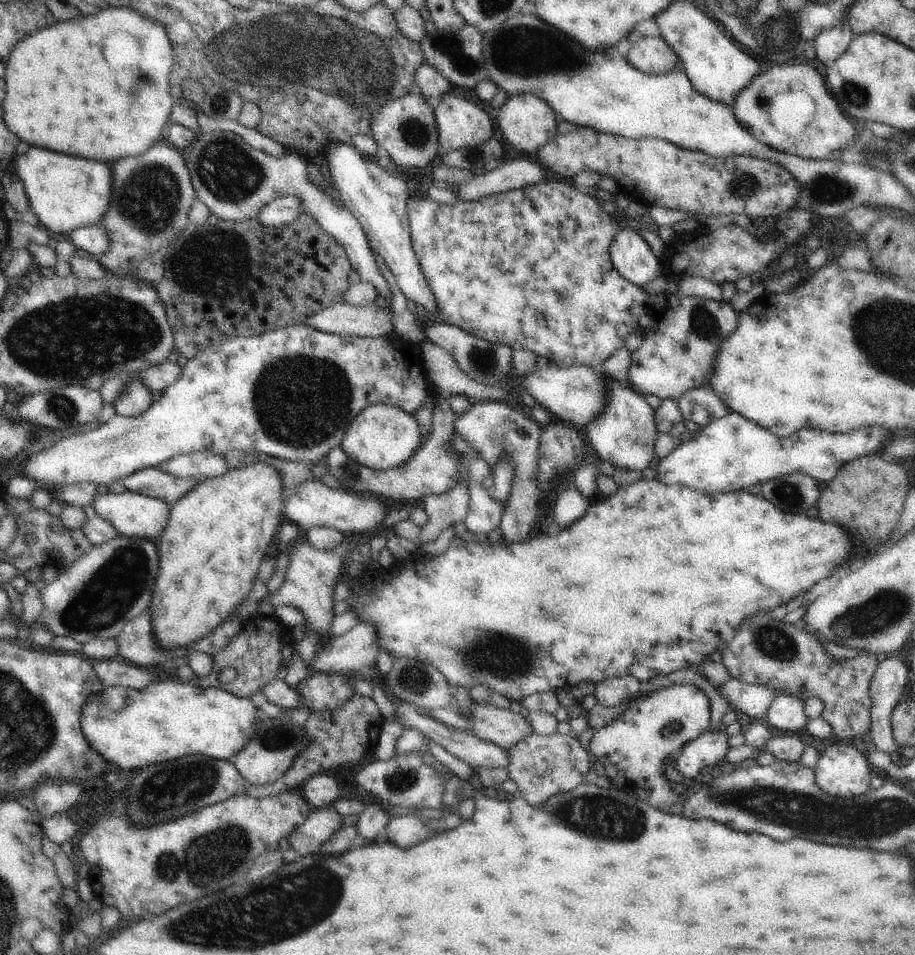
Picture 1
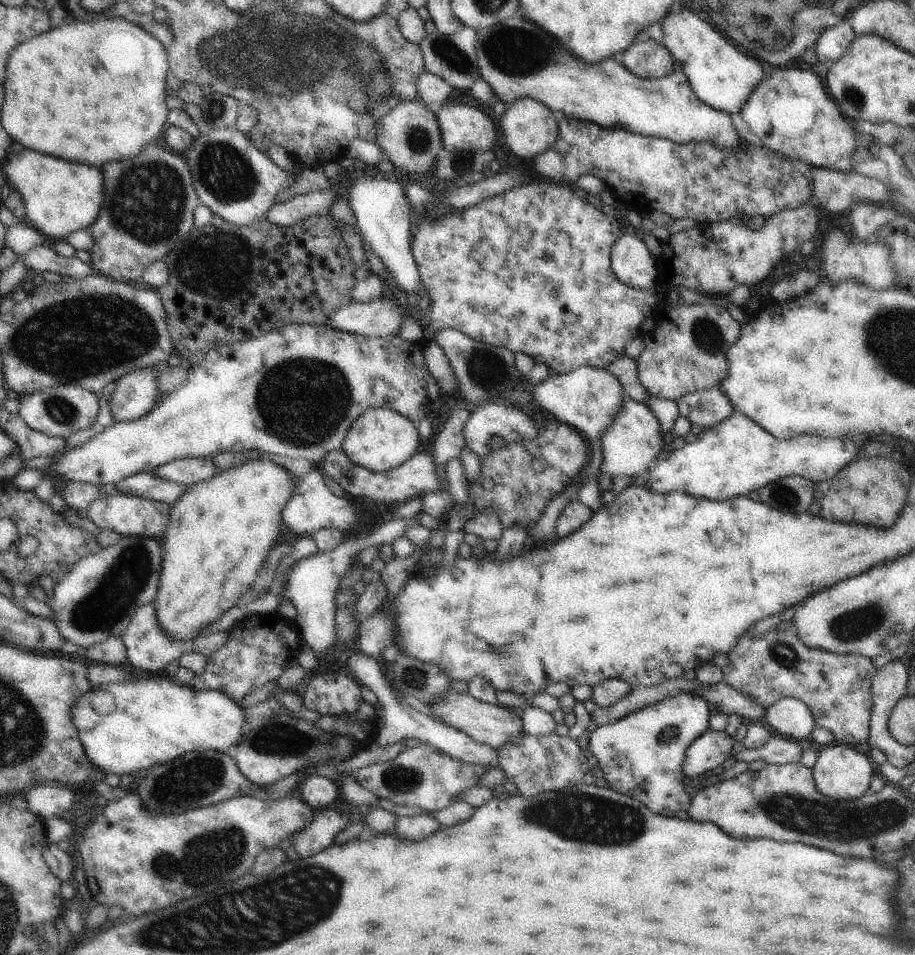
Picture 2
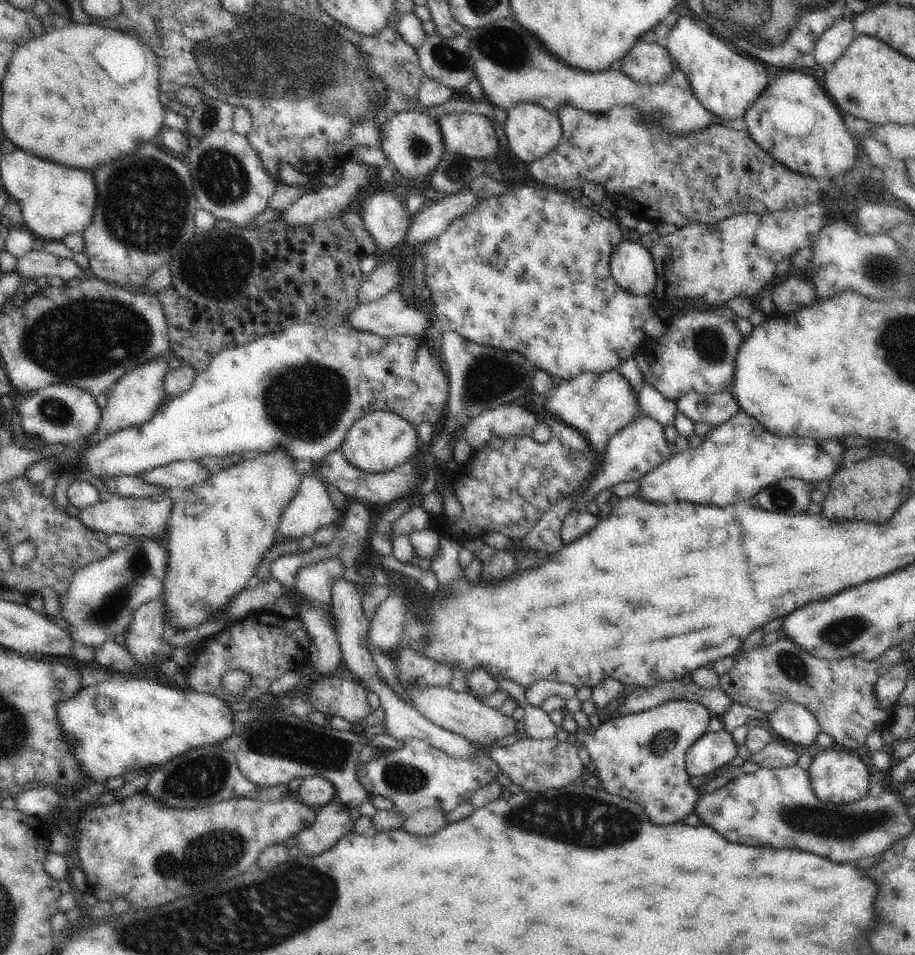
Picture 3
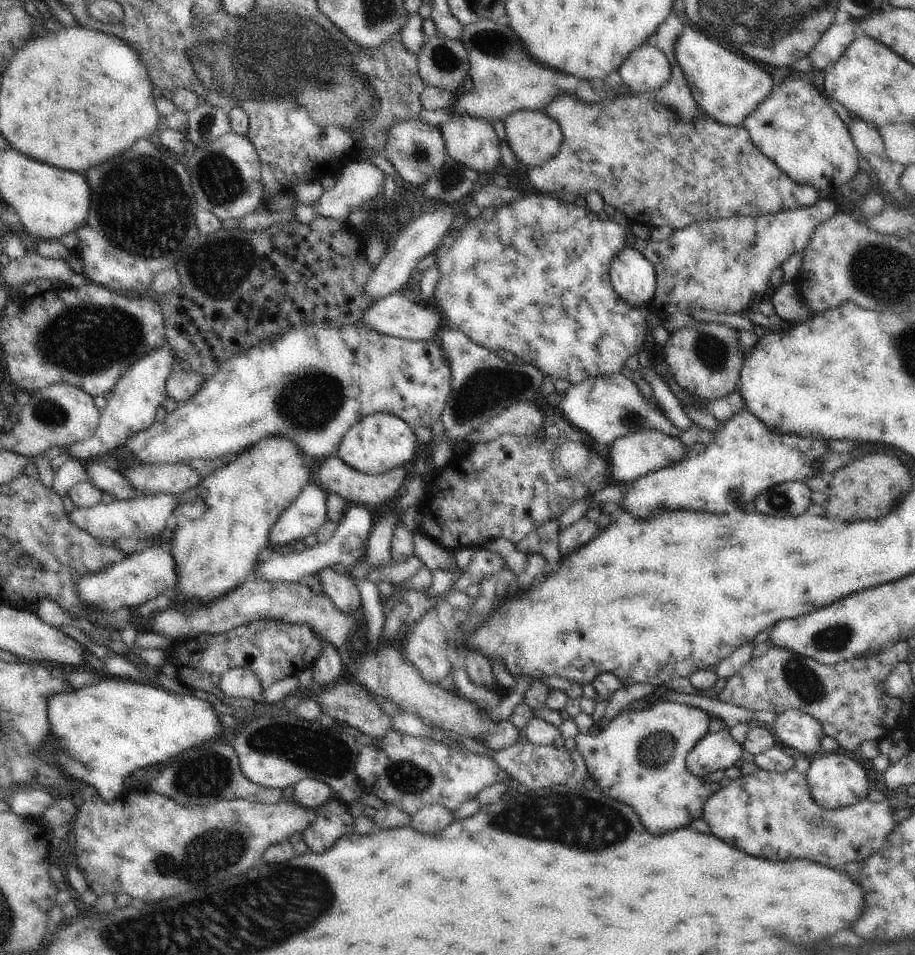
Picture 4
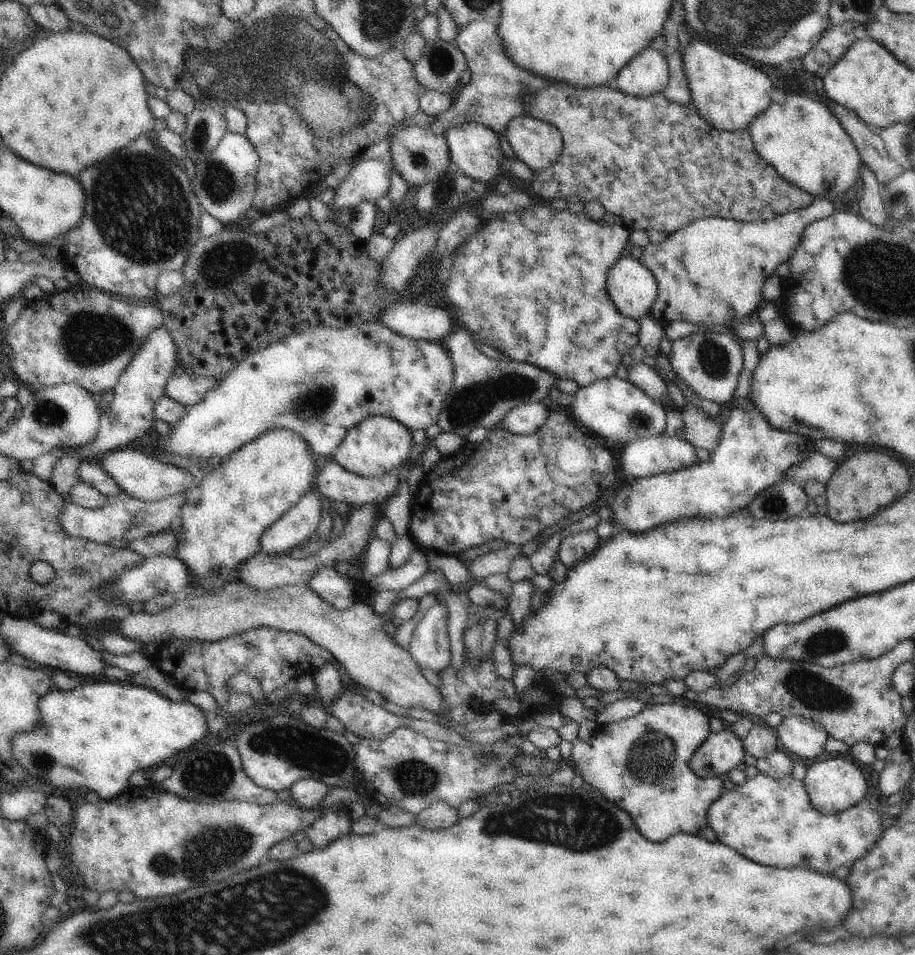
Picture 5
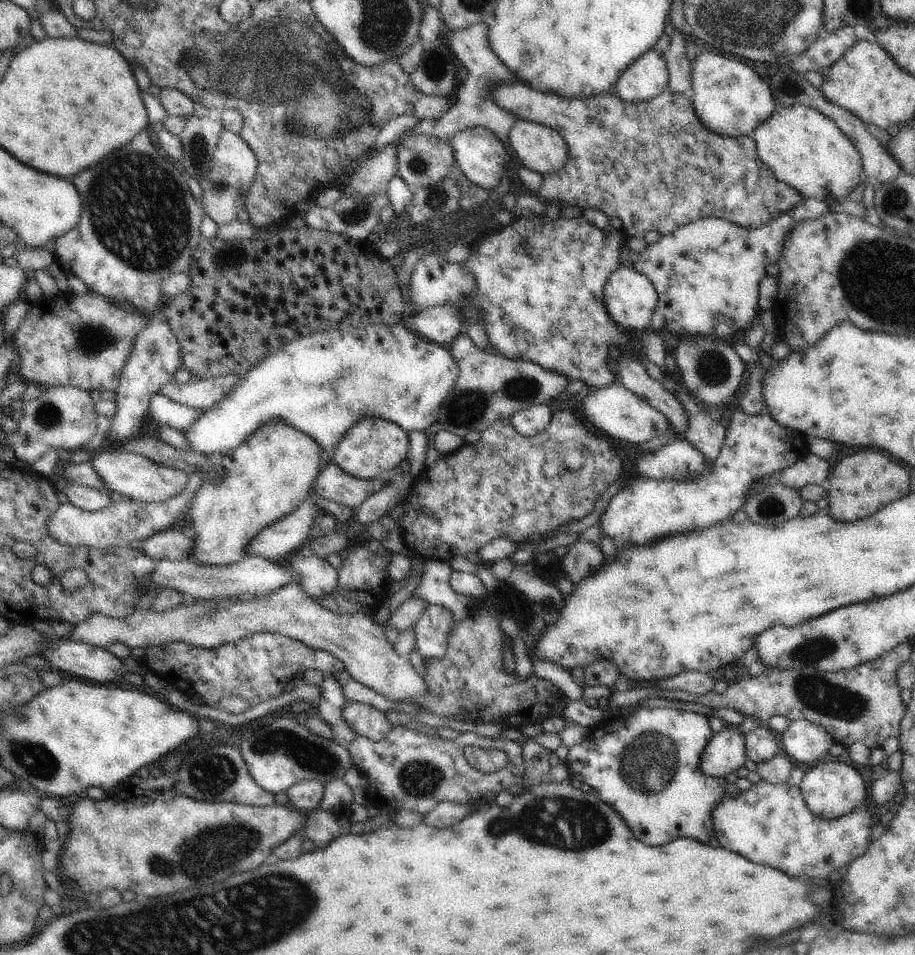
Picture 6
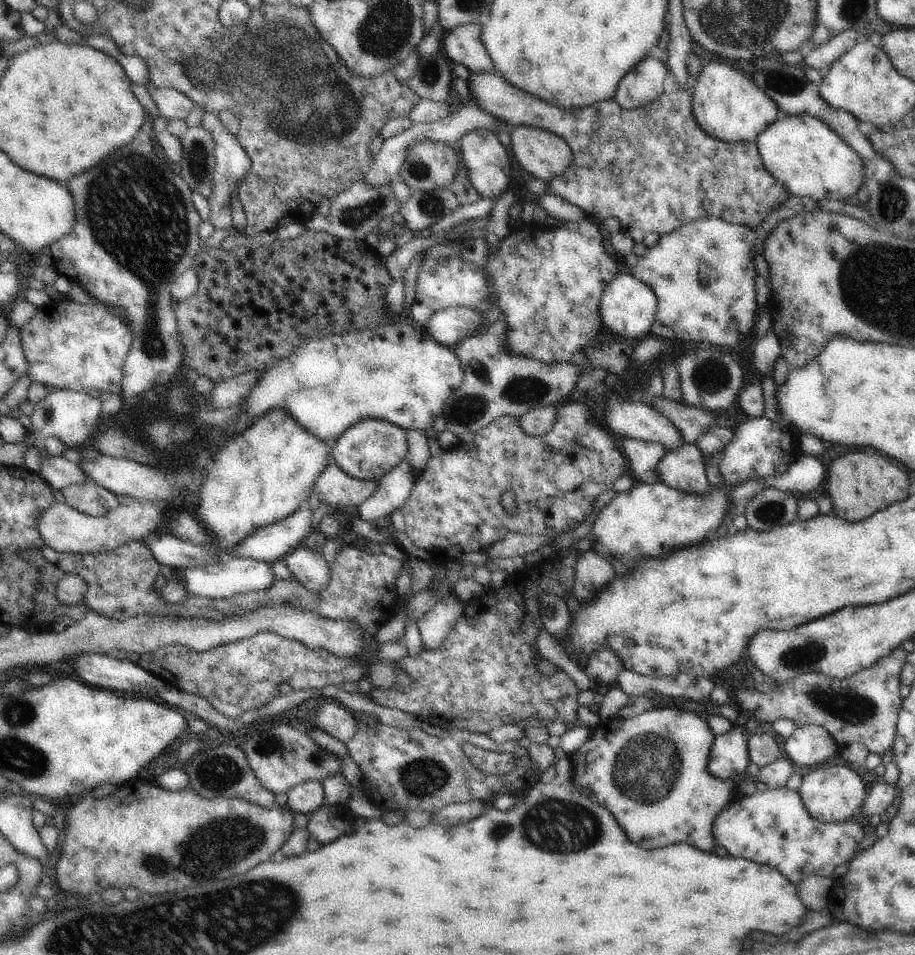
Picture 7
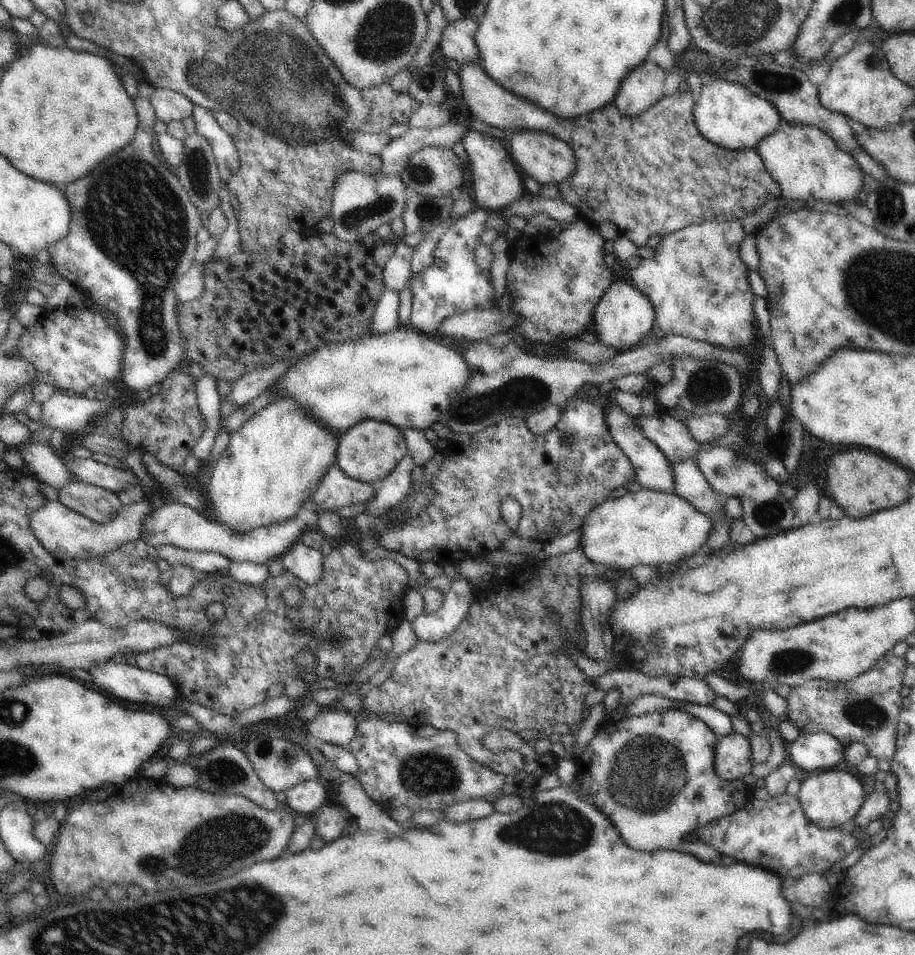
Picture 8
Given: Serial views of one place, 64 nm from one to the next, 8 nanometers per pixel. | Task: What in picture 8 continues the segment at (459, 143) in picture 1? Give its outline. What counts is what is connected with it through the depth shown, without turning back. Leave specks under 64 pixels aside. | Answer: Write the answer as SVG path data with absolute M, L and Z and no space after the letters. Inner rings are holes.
M474 130L468 131L462 141L474 172L474 196L477 208L499 213L500 210L505 211L518 202L523 195L523 176L520 172L516 172L507 144Z

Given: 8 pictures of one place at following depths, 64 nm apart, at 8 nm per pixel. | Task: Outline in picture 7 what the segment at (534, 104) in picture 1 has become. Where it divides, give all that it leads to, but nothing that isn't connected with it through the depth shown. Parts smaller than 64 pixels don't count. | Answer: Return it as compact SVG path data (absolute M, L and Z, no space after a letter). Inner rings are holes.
M517 126L509 132L516 160L534 178L549 183L570 168L571 148L557 134L531 126Z

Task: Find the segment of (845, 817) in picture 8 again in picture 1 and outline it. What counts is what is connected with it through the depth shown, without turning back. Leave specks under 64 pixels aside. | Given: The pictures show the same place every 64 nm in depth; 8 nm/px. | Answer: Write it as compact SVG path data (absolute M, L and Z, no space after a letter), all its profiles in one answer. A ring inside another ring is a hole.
M850 742L834 743L820 753L813 771L818 788L840 798L866 794L876 773L867 756Z

